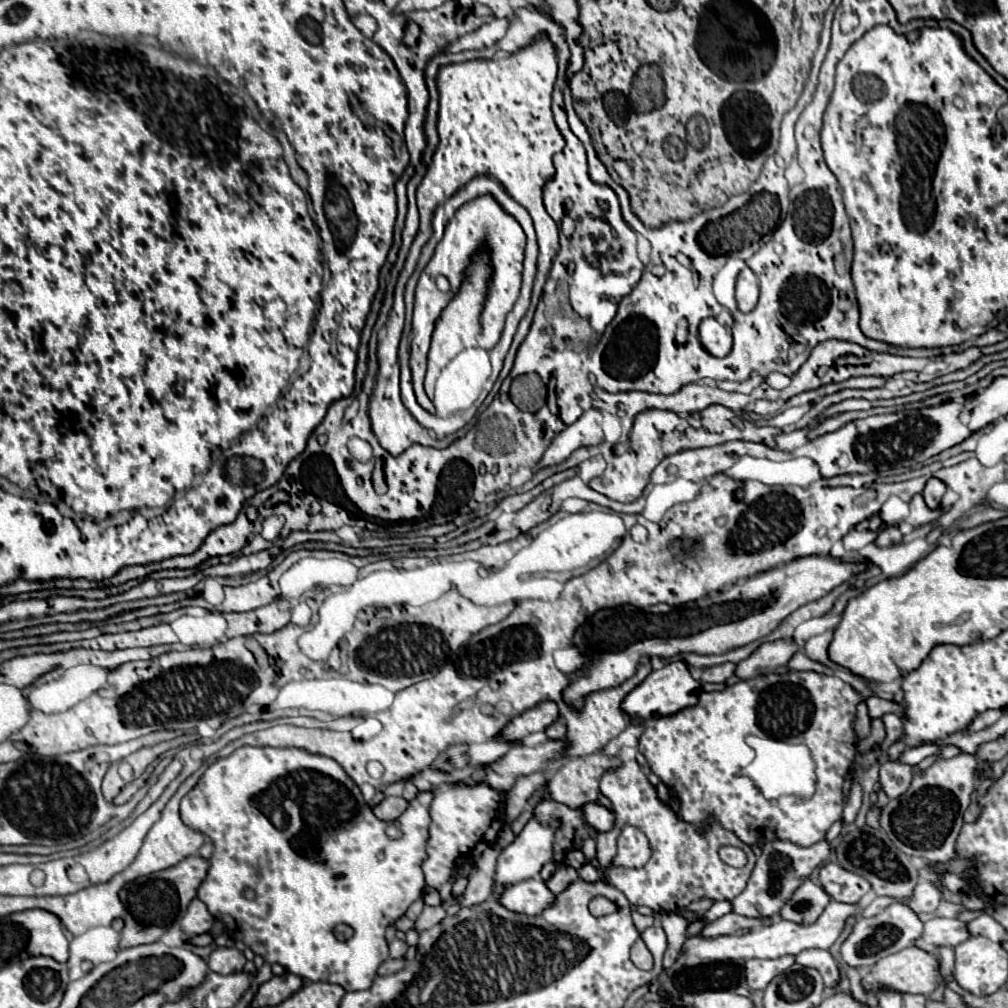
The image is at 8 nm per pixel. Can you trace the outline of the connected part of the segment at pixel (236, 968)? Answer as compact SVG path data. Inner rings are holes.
M216 948L208 958L208 968L216 974L228 976L234 972L240 972L244 968L244 954L236 948Z

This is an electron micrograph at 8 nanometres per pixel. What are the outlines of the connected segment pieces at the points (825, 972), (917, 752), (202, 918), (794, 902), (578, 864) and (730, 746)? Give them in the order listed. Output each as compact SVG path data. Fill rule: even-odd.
M818 948L804 950L796 956L796 962L808 968L816 968L828 988L834 988L840 984L840 966L828 950L818 950Z
M932 742L920 744L920 746L914 746L914 748L908 748L908 750L900 756L900 762L904 762L904 764L920 764L926 756L936 754L938 750L940 750L938 744L932 744Z
M194 898L188 906L188 912L180 920L180 930L188 936L196 936L196 934L208 932L212 928L212 924L214 924L214 918L208 912L208 908L198 898Z
M806 880L800 888L796 888L788 904L784 904L784 908L780 910L780 918L796 924L814 924L828 902L830 896L818 884Z
M572 850L572 852L566 852L566 858L564 858L564 864L568 864L568 866L572 866L572 868L582 868L584 864L586 864L588 860L584 858L584 854L580 852L580 850Z
M818 672L756 676L720 692L702 692L696 706L684 708L674 716L646 720L642 724L644 730L638 740L638 750L644 754L652 774L656 774L668 786L668 790L676 792L680 802L680 816L694 828L704 830L704 820L712 814L722 828L734 832L748 846L764 844L770 840L788 840L798 846L812 846L824 840L826 830L842 816L842 780L856 756L858 738L852 726L856 718L856 706L870 696L874 696L872 688L858 692L840 678ZM748 734L772 736L792 744L806 744L816 760L816 794L804 802L798 802L794 798L766 800L748 778L738 776L742 766L748 766L750 762L750 748L744 742Z

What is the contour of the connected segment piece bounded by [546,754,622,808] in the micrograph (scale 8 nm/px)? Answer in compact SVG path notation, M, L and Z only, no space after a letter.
M588 754L582 758L568 760L554 778L550 778L548 794L570 808L582 808L584 804L598 802L600 788L598 782L604 772L618 768L622 762L616 756Z

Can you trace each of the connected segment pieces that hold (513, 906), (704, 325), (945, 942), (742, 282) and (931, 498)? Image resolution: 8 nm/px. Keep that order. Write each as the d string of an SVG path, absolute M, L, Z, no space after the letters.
M524 880L514 884L512 888L502 892L500 904L506 906L512 912L524 912L528 916L536 916L544 912L544 908L550 908L556 902L556 896L548 890L548 886L542 880Z
M704 318L700 322L700 344L712 354L712 356L726 356L732 348L732 332L718 324L716 318Z
M932 918L924 922L924 930L920 940L914 940L912 944L926 952L936 952L942 946L954 948L956 944L964 942L968 938L966 924L956 918Z
M746 266L736 280L736 304L740 312L750 312L758 304L760 284L756 274Z
M930 478L926 488L924 488L924 492L922 492L922 496L924 496L924 500L926 500L926 504L930 508L938 508L946 490L948 488L946 488L946 484L940 478Z

